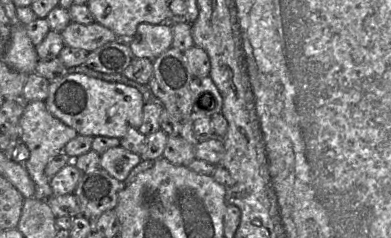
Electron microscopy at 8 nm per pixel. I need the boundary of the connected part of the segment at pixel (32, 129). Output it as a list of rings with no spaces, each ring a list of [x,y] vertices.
[[[44,101],[28,102],[19,124],[21,128],[20,141],[25,143],[29,149],[29,158],[24,163],[24,166],[35,184],[35,194],[33,198],[48,200],[53,195],[53,192],[50,187],[50,180],[48,180],[45,175],[45,167],[54,157],[60,152],[63,152],[64,146],[70,140],[74,139],[78,133],[53,116],[48,111]]]

